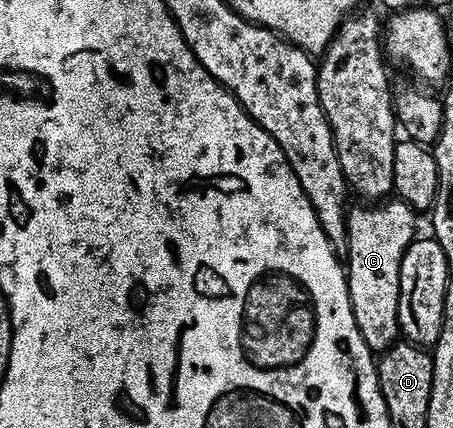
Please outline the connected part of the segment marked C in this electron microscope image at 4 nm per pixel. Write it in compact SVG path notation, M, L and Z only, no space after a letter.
M396 198L361 207L365 208L350 207L345 217L351 310L363 342L374 354L384 354L399 340L399 266L407 246L415 239L418 217L408 204Z

